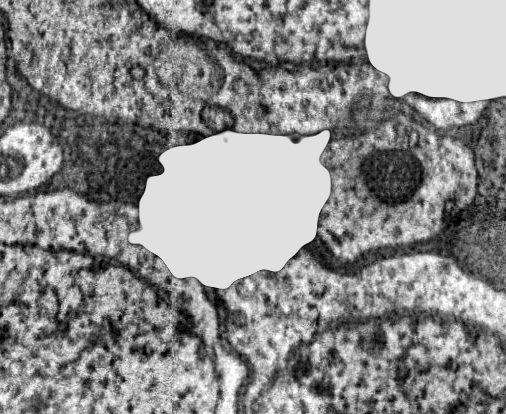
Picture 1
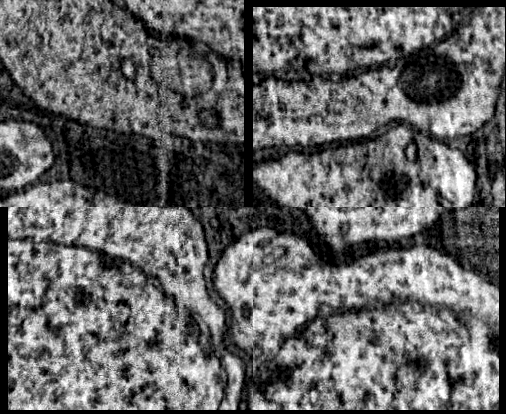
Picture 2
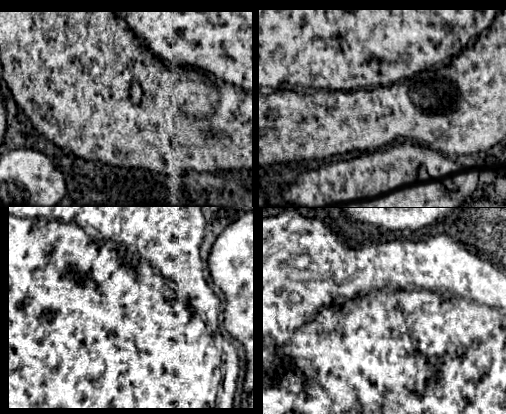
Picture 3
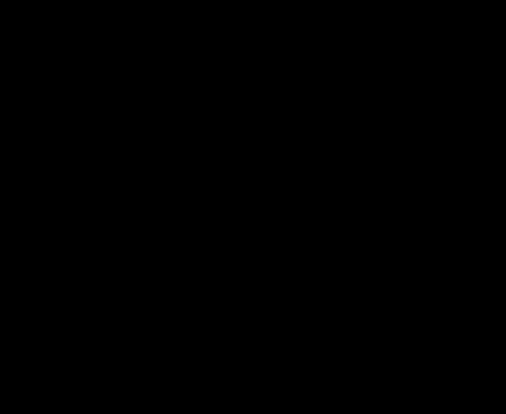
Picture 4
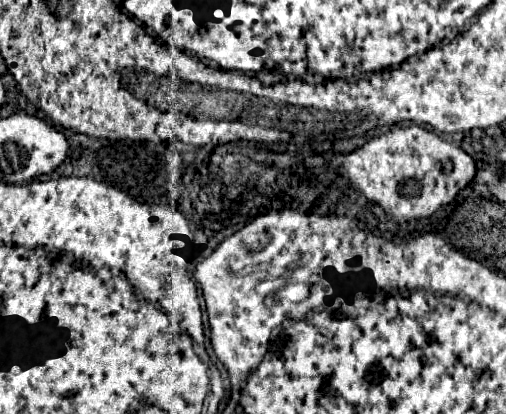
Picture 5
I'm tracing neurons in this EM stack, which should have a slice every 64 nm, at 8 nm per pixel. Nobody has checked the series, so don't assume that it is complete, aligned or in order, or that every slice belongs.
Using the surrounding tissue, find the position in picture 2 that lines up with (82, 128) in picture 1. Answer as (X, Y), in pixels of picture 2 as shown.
(72, 127)

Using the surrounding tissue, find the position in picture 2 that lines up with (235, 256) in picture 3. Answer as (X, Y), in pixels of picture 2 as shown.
(235, 273)

